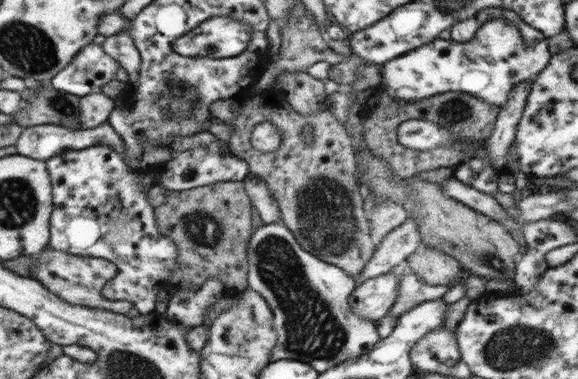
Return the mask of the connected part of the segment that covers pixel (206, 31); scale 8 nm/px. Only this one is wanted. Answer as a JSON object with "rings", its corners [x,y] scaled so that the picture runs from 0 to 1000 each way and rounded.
{"rings":[[[365,45],[298,111],[298,132],[320,150],[407,150],[434,116],[438,71],[400,45]]]}

